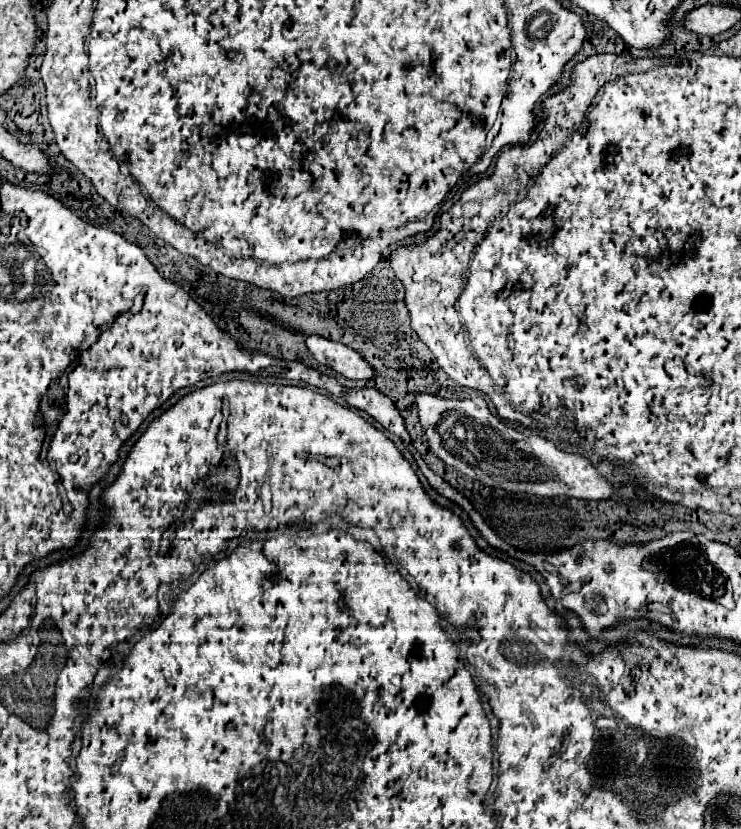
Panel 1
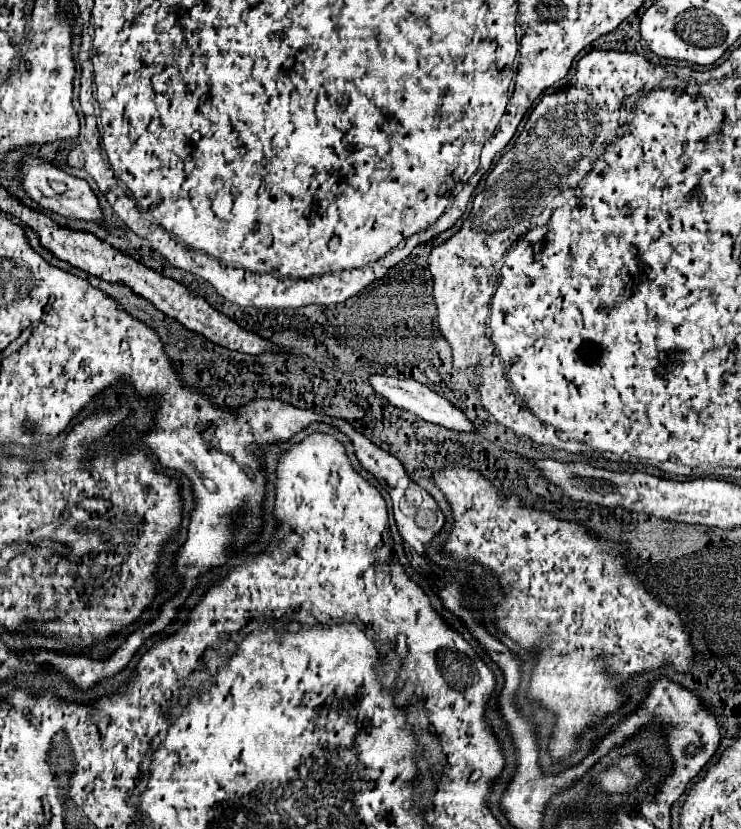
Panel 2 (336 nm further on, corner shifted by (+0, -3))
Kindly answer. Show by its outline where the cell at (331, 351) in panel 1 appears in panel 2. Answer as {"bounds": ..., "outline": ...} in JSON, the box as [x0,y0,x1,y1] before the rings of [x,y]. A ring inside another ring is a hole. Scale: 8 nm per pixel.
{"bounds":[368,375,474,431],"outline":[[[370,375],[368,381],[370,381],[370,385],[374,387],[374,391],[380,397],[388,399],[398,409],[404,409],[404,411],[408,411],[408,413],[412,413],[412,415],[416,415],[416,417],[420,417],[424,421],[442,425],[446,429],[454,429],[454,431],[474,431],[474,427],[470,425],[470,421],[466,419],[466,415],[460,409],[456,409],[442,395],[434,393],[432,389],[428,389],[426,385],[422,385],[422,383],[414,381],[414,379],[394,379],[394,377],[388,377],[388,375]]]}

